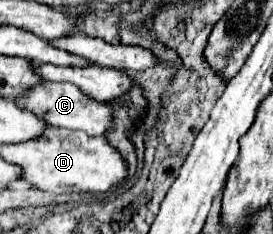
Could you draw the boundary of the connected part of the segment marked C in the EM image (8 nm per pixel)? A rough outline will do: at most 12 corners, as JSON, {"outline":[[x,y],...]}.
{"outline":[[44,81],[16,103],[54,127],[92,137],[114,129],[114,109],[72,83]]}

